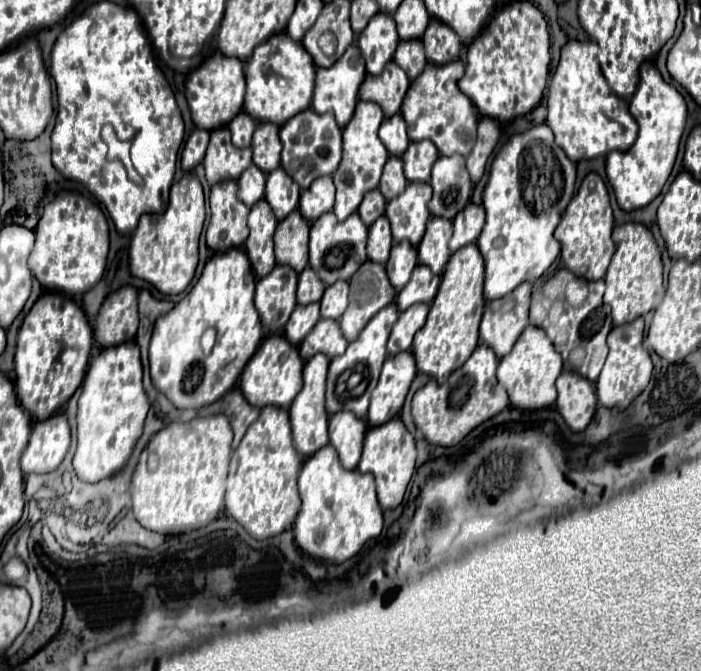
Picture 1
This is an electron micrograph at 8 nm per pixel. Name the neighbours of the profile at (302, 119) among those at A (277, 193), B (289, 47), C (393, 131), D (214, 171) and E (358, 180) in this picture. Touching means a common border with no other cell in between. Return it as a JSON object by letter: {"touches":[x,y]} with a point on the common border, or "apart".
{"A":{"touches":[291,176]},"B":{"touches":[294,115]},"C":"apart","D":"apart","E":{"touches":[341,151]}}

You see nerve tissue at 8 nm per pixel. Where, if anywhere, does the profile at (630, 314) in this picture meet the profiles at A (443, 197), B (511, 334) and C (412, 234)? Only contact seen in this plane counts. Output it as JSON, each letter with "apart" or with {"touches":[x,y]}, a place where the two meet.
{"A":"apart","B":"apart","C":"apart"}

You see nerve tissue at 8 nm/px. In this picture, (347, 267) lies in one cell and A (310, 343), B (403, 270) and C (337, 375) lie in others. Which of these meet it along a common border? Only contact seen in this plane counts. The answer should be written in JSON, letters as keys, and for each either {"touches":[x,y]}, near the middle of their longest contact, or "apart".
{"A":"apart","B":"apart","C":"apart"}

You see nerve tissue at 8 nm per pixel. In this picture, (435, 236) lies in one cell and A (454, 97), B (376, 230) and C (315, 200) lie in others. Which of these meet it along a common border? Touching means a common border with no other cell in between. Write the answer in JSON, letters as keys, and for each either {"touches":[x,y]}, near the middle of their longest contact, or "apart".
{"A":"apart","B":"apart","C":"apart"}

